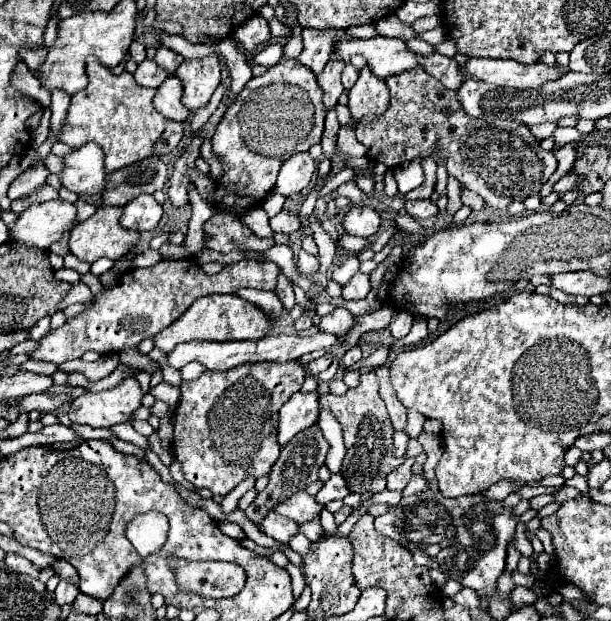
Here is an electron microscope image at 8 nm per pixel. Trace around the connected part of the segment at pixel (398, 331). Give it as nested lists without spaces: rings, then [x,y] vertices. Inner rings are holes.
[[[397,311],[393,315],[393,321],[389,325],[389,331],[391,331],[393,339],[401,339],[401,337],[405,337],[409,333],[411,325],[413,325],[413,317],[407,311]]]

